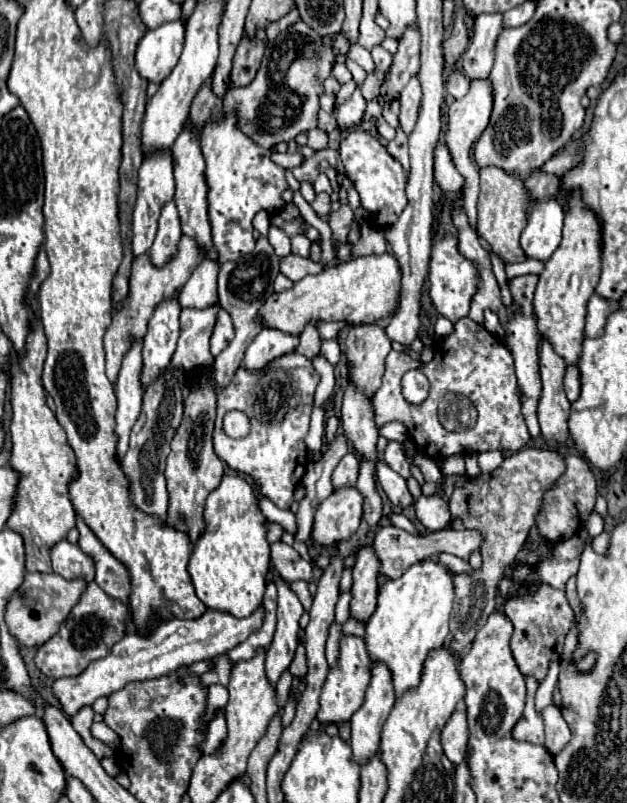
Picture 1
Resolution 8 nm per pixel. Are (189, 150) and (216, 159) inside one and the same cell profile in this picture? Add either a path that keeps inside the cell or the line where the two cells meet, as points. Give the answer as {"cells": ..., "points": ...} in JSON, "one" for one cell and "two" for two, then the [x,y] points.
{"cells":"two","points":[[202,126],[200,144],[206,163],[205,177],[209,186],[207,199],[212,239]]}

